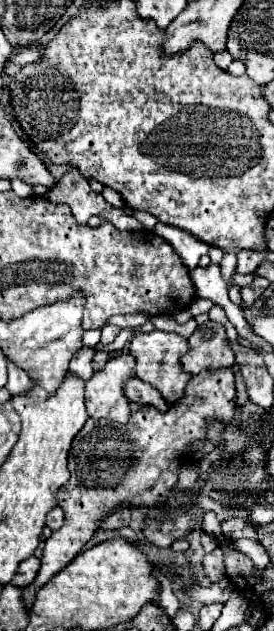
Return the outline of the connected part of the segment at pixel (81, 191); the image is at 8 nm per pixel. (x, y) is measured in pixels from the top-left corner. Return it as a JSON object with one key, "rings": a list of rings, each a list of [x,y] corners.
{"rings":[[[70,167],[60,179],[54,189],[44,195],[46,201],[64,203],[72,209],[72,215],[78,223],[88,223],[92,215],[98,215],[110,221],[120,231],[142,231],[142,223],[134,215],[124,215],[122,209],[112,207],[104,201],[100,193],[94,193],[86,181],[86,177],[76,169]]]}

